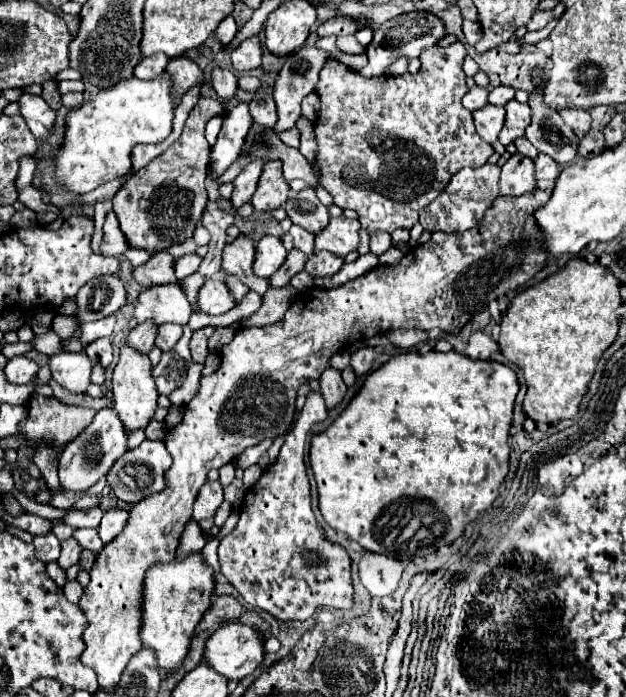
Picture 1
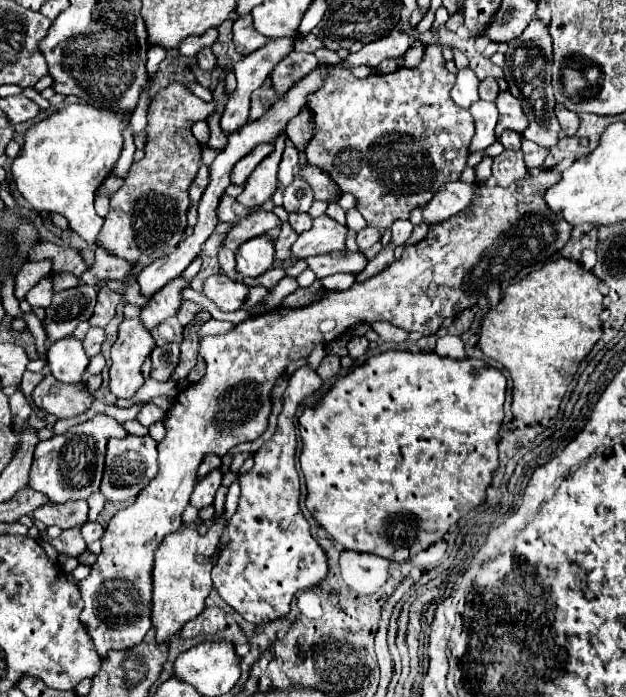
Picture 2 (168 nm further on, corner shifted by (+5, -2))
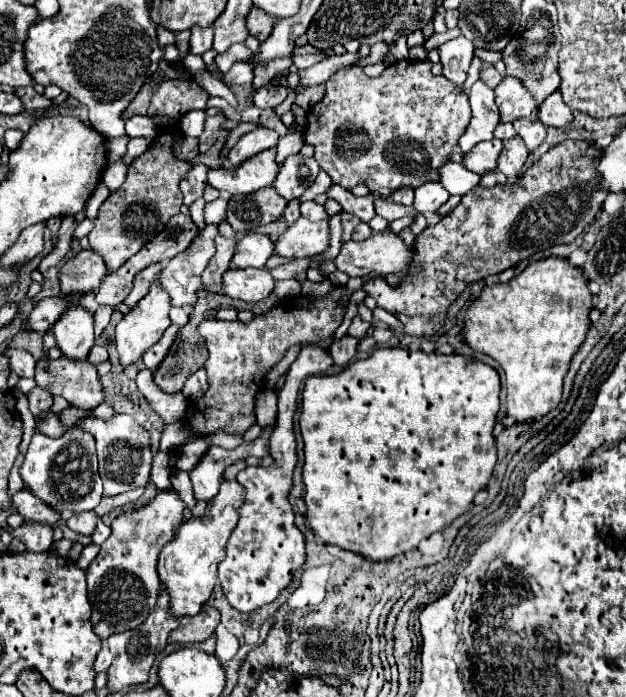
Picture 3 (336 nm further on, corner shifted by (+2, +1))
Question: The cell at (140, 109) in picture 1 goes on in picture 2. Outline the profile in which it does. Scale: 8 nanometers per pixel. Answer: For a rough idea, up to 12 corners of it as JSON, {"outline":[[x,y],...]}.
{"outline":[[71,104],[27,130],[11,166],[33,208],[99,246],[97,188],[129,118]]}

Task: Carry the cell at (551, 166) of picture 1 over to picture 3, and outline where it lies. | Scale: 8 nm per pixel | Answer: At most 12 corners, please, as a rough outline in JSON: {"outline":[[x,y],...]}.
{"outline":[[520,117],[516,133],[530,151],[546,139],[546,125],[536,119]]}

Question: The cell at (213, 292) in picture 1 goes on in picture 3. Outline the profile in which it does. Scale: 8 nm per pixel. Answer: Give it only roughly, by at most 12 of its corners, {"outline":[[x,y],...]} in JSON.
{"outline":[[230,269],[224,293],[248,303],[274,291],[270,269]]}

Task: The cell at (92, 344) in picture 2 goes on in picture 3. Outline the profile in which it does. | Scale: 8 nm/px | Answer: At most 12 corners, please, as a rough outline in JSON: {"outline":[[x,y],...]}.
{"outline":[[100,305],[94,313],[96,335],[104,331],[110,323],[112,309]]}

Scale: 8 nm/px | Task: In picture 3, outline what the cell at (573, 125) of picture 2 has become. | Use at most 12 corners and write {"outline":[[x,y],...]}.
{"outline":[[554,91],[538,107],[544,125],[564,127],[572,121],[572,111]]}

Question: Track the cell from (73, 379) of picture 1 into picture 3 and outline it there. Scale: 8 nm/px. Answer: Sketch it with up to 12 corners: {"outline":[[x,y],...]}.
{"outline":[[72,303],[52,325],[64,357],[84,361],[94,315]]}

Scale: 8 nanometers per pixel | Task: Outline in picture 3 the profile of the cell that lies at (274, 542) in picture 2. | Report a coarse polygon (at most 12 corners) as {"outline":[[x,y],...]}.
{"outline":[[304,345],[278,393],[270,467],[246,467],[218,581],[230,605],[272,603],[304,565],[288,503],[302,383],[332,357]]}

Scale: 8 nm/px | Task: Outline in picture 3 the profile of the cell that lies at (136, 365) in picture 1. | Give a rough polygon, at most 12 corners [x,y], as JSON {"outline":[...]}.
{"outline":[[160,281],[116,325],[126,367],[170,327],[170,297]]}

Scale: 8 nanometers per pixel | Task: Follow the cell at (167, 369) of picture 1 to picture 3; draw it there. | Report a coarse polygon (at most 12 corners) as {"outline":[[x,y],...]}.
{"outline":[[178,325],[162,335],[144,353],[142,361],[150,371],[160,365],[176,339]]}

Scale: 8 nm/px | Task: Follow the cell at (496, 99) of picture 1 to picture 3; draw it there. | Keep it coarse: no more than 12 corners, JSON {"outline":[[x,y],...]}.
{"outline":[[492,67],[480,71],[480,79],[488,87],[496,87],[502,75]]}

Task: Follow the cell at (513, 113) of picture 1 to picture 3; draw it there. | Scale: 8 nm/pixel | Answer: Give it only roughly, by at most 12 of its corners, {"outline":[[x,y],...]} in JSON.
{"outline":[[516,77],[494,89],[500,119],[536,119],[538,105]]}

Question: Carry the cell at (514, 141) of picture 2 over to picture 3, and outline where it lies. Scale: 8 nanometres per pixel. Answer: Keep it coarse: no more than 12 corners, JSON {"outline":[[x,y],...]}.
{"outline":[[498,123],[494,137],[508,141],[516,135],[512,123]]}

